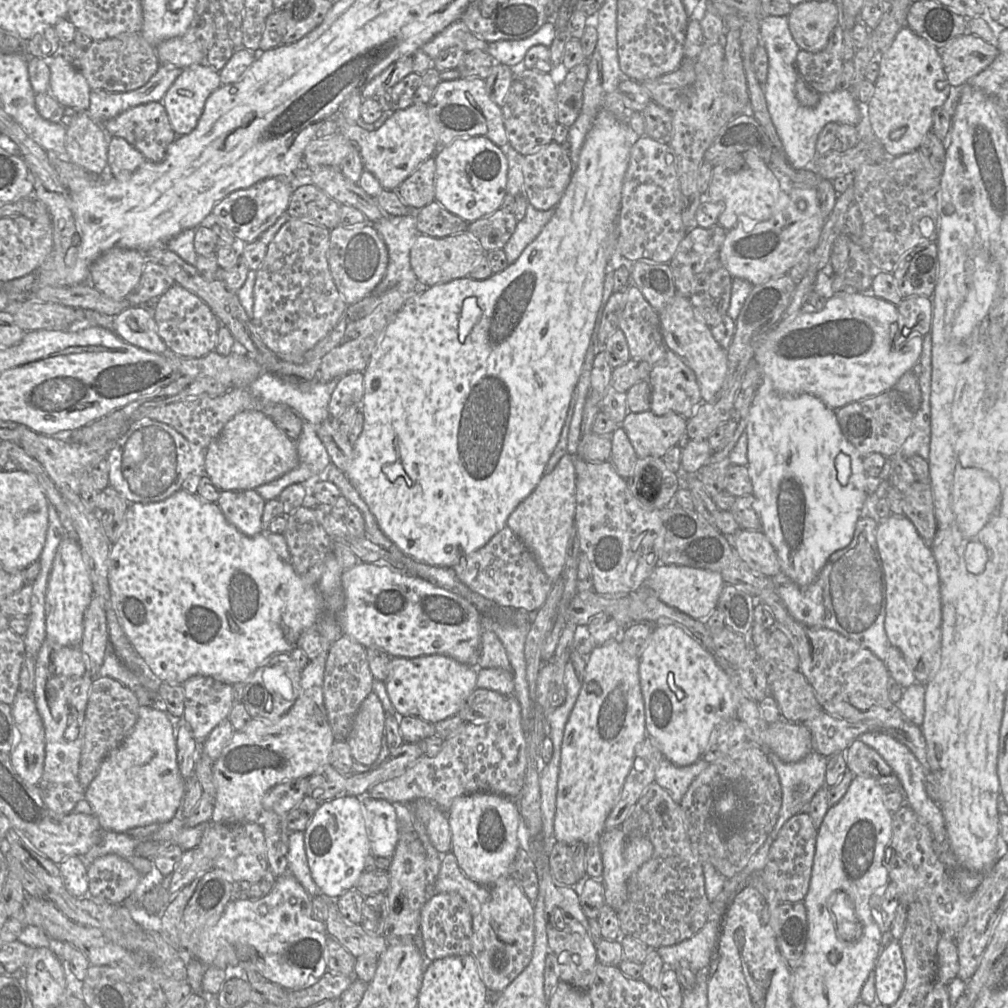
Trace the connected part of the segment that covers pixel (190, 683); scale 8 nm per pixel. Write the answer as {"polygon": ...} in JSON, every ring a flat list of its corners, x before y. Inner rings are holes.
{"polygon":[[194,675,182,684,185,694,183,719,198,745,228,715,234,704,233,685,210,676]]}

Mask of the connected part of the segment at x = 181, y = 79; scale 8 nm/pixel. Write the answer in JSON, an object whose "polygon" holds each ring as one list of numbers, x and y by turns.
{"polygon":[[206,62,183,69,162,99,177,136,196,127,207,98,221,85,219,71]]}

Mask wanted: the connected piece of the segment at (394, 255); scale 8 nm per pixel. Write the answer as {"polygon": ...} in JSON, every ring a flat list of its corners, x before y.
{"polygon":[[415,212,405,216,384,216,370,224,384,241,389,257,385,275,373,293,383,293,402,280,415,280,410,264,410,250,418,234]]}

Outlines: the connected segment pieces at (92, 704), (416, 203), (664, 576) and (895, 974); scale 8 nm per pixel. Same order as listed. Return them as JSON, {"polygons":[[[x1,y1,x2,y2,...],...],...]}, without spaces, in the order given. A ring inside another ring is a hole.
{"polygons":[[[94,677,85,711,85,736,81,750,78,779,88,788,104,758,116,749,136,724,140,704,136,695,121,682,110,677]],[[430,157,421,163,418,168,399,185,396,190,398,196,407,206,414,210,423,208,435,200,435,175,435,159,434,157]],[[657,565,645,584,665,604,672,606,695,619,707,617,715,608,725,582,716,571,683,565]],[[893,939,881,949,873,972,877,1003,892,1006,905,984,905,964,898,941]]]}

